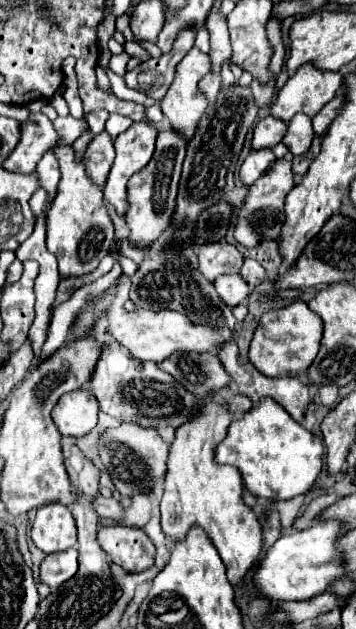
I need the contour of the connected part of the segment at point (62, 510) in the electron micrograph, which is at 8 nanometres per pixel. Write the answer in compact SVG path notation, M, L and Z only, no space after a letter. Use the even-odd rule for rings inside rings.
M60 503L40 507L30 537L44 553L58 553L76 547L76 525L70 509Z

